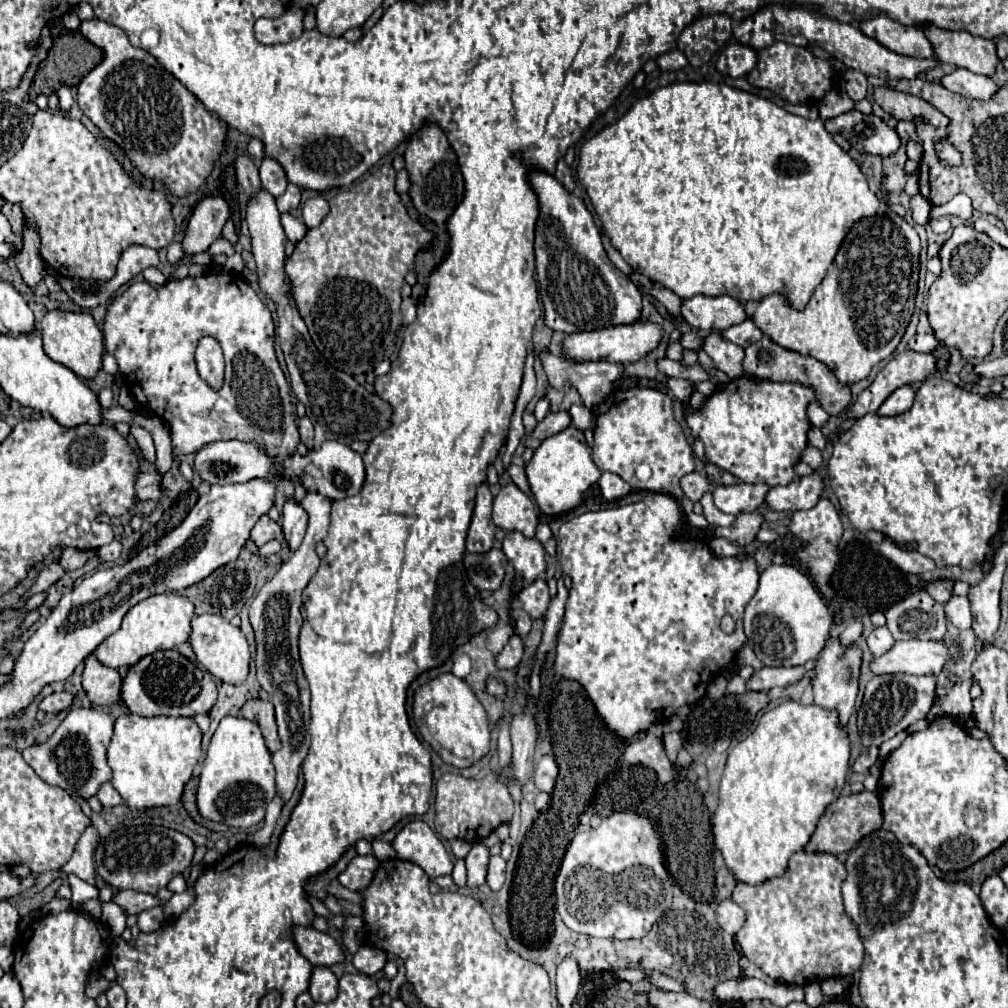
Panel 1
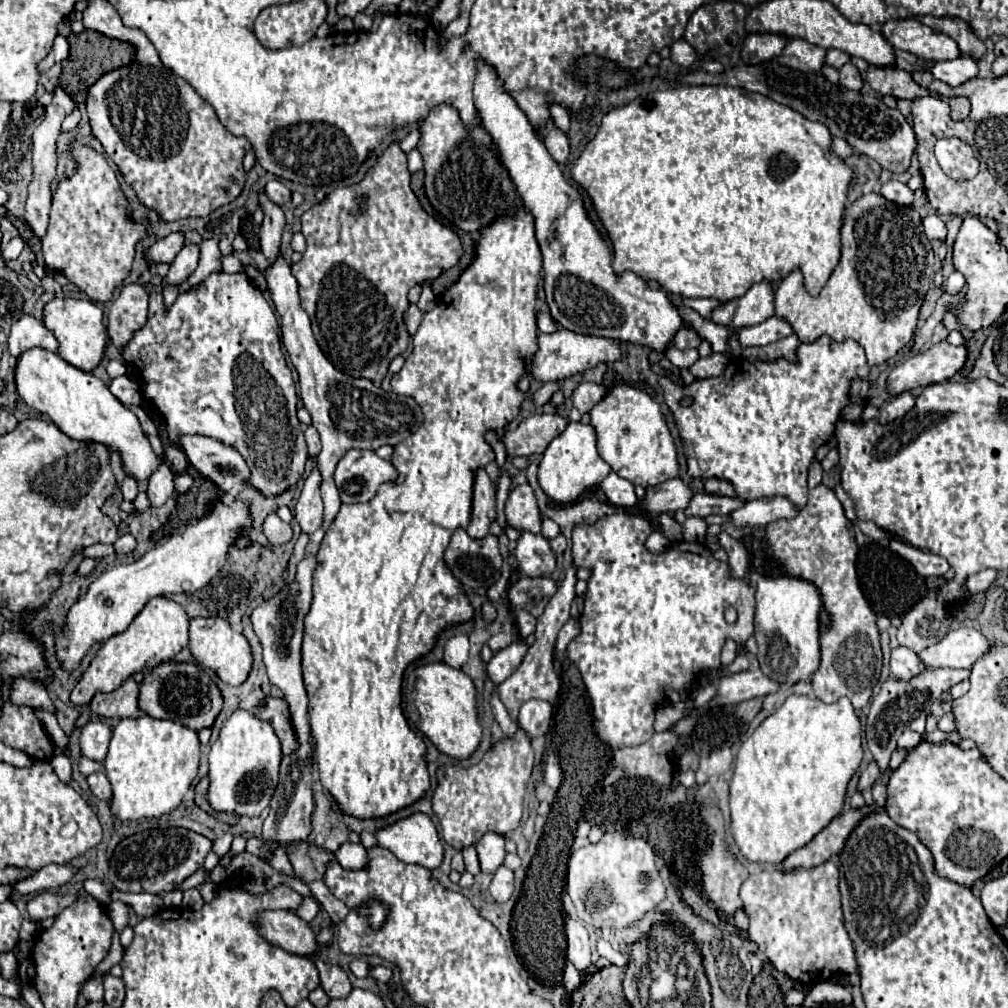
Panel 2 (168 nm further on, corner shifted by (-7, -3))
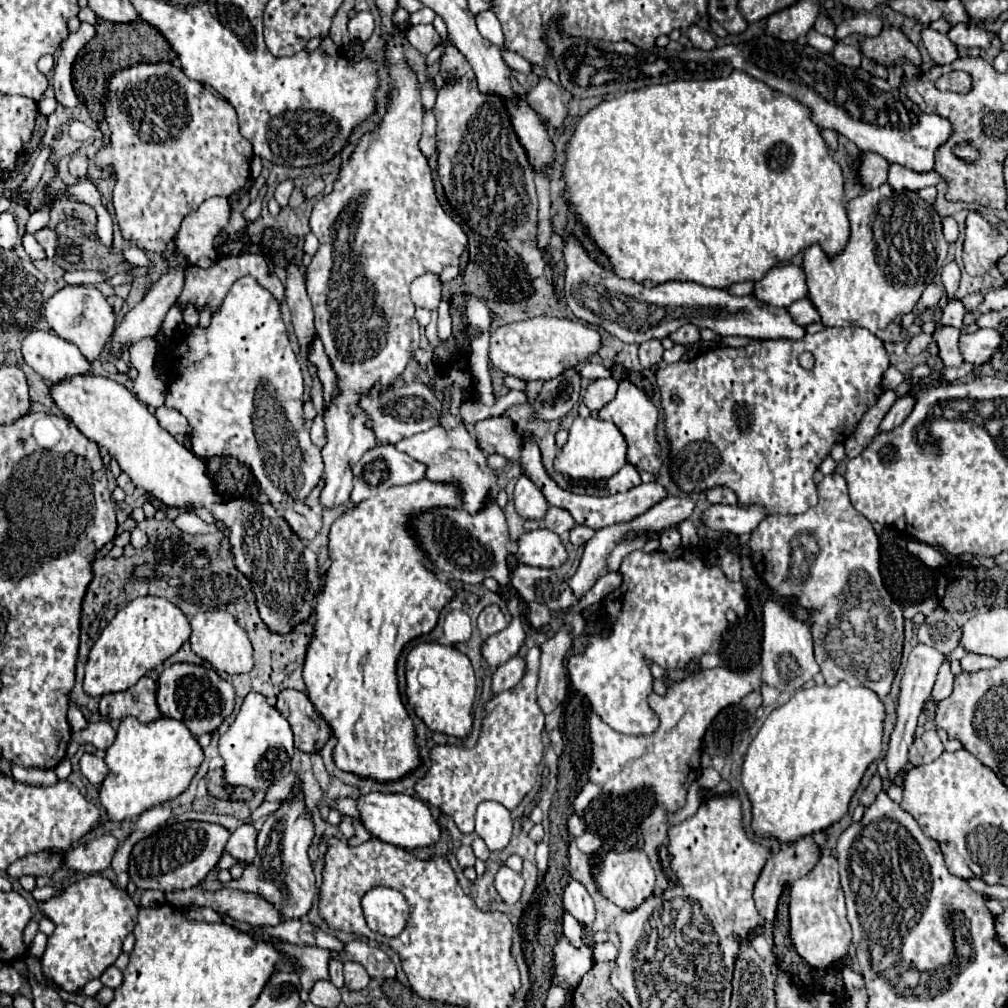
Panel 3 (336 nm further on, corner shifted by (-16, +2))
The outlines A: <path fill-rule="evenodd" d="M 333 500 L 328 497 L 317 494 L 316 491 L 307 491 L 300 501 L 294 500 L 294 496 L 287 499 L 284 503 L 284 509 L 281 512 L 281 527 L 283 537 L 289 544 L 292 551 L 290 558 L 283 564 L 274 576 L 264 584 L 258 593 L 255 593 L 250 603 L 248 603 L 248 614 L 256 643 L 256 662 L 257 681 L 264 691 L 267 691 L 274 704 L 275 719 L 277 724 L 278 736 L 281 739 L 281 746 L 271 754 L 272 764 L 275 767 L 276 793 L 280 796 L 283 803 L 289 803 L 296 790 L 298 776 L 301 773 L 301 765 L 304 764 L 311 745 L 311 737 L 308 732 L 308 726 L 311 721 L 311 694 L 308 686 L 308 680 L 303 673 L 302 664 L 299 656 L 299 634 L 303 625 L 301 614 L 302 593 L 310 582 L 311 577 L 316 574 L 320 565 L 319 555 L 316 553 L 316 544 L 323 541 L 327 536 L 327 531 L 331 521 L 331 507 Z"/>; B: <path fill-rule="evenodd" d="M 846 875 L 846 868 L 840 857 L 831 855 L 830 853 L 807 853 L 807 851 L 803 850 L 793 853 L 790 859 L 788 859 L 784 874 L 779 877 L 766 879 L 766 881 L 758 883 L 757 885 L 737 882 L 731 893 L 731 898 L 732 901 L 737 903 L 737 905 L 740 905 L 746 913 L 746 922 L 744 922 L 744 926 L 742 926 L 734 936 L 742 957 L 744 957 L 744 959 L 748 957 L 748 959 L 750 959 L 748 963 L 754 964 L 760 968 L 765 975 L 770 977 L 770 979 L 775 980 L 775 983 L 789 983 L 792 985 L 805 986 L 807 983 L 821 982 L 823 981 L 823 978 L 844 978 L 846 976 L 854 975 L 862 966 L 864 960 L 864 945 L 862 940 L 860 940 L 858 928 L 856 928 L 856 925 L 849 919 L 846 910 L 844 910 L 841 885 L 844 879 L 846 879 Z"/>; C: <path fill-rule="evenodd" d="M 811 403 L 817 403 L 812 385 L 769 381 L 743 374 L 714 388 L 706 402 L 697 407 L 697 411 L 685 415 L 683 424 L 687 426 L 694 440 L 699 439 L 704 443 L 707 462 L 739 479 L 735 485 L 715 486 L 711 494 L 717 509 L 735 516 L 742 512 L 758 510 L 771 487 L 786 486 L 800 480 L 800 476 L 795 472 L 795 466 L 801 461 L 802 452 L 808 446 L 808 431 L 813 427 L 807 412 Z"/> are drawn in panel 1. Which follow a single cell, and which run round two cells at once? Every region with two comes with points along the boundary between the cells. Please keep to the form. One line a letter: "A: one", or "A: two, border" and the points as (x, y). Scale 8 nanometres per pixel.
A: two, border (300, 501), (300, 504), (307, 513), (308, 522), (305, 535), (297, 548), (292, 551)
B: one
C: two, border (739, 482), (765, 483), (770, 488)

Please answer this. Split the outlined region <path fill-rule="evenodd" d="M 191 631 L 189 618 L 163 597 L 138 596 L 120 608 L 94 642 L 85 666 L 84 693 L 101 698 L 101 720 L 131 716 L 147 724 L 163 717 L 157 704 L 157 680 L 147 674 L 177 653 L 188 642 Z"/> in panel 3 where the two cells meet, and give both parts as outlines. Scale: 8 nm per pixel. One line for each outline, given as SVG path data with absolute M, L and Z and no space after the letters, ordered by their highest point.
M153 595L138 596L120 608L94 642L85 666L84 693L101 698L107 693L119 693L138 682L148 672L163 665L188 642L192 628L189 618L171 601Z
M148 676L141 677L132 687L119 691L119 693L107 693L101 696L99 702L99 714L101 720L112 721L114 719L124 719L126 717L136 717L140 723L152 723L162 716L162 712L157 704L157 680Z

